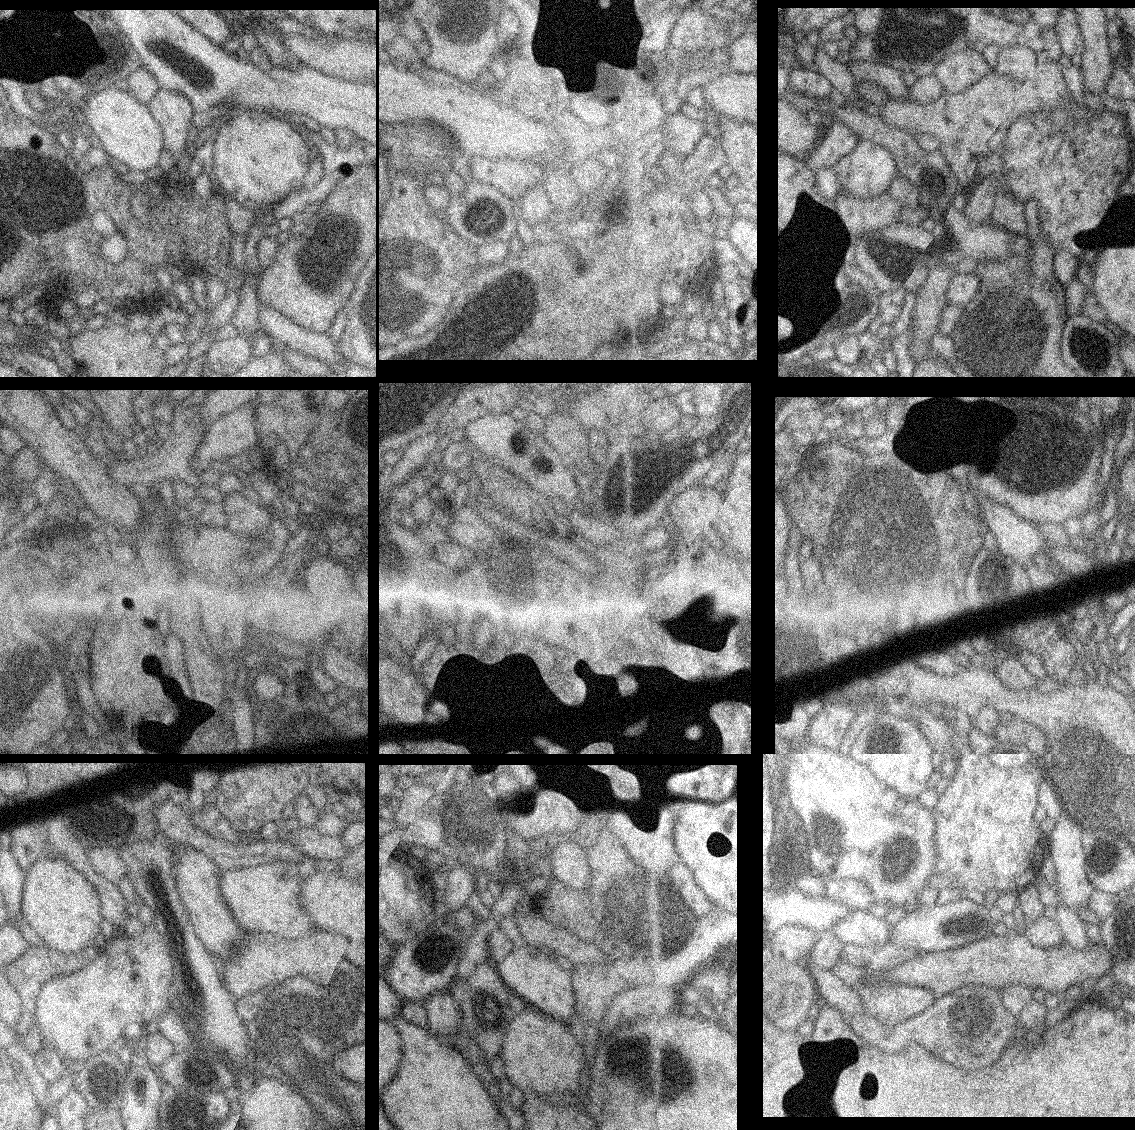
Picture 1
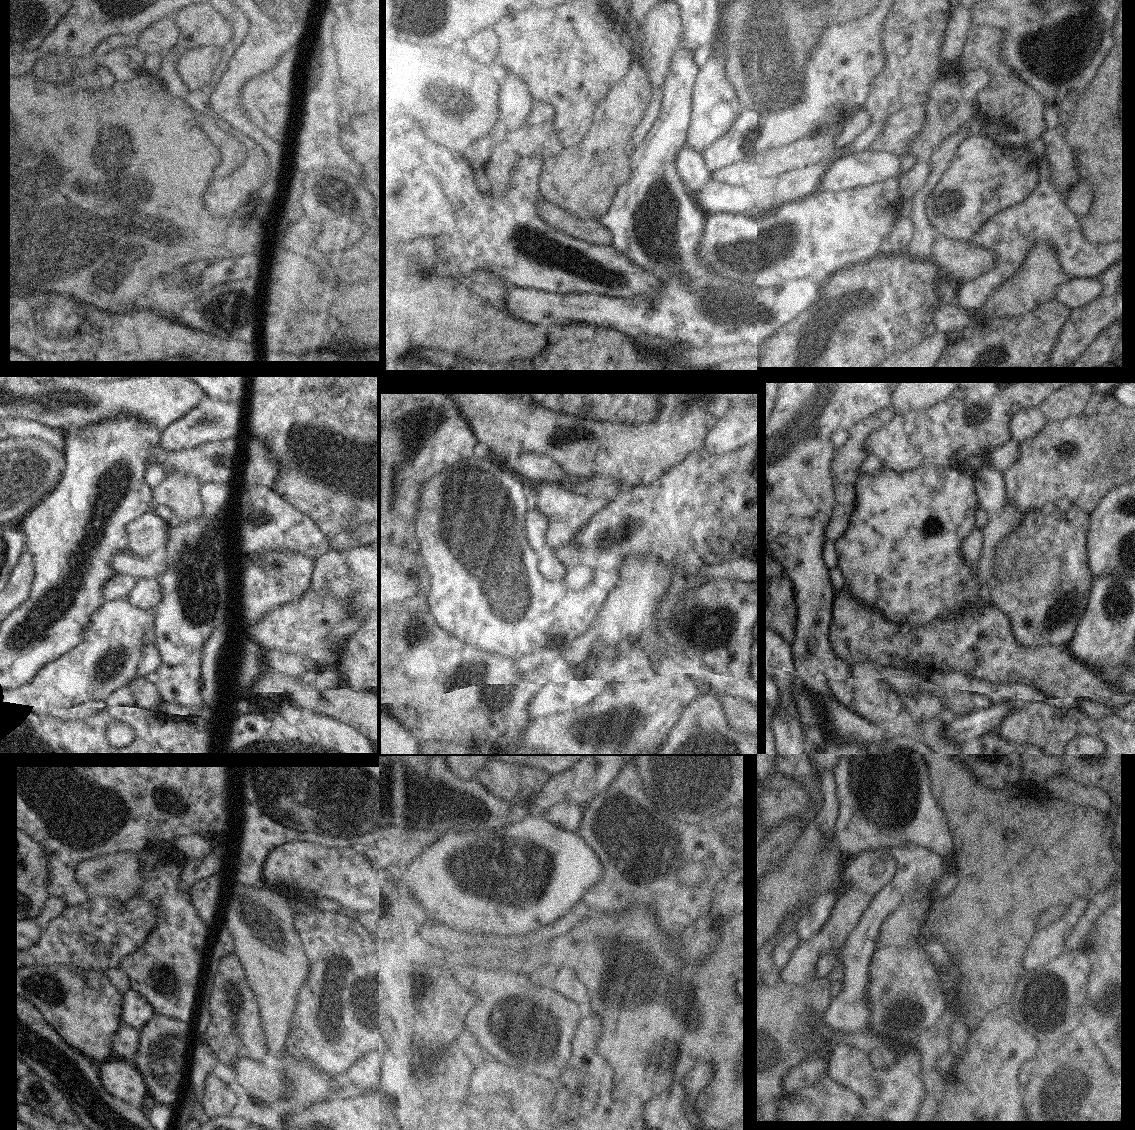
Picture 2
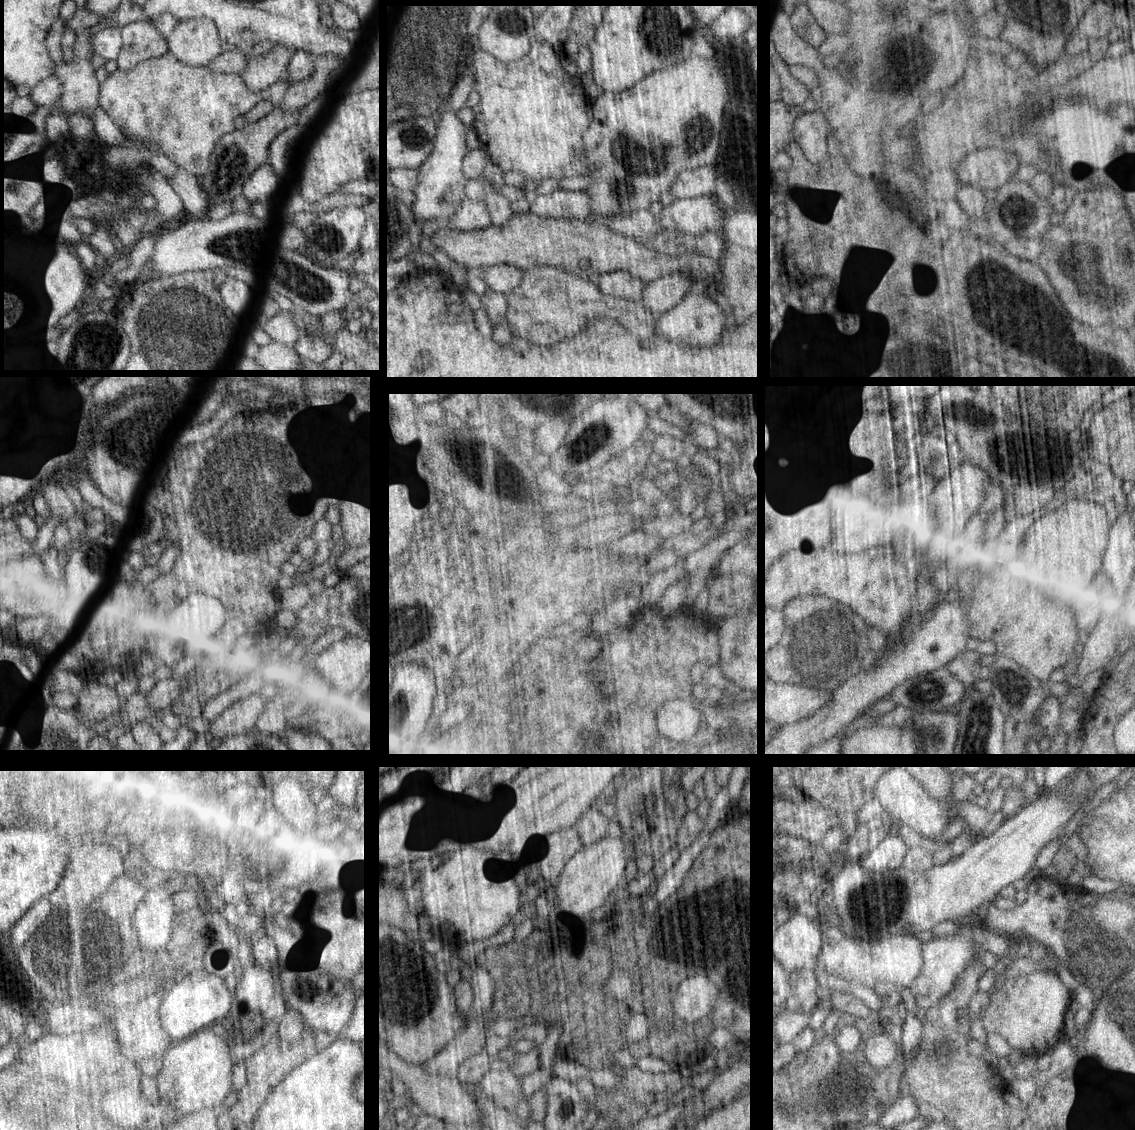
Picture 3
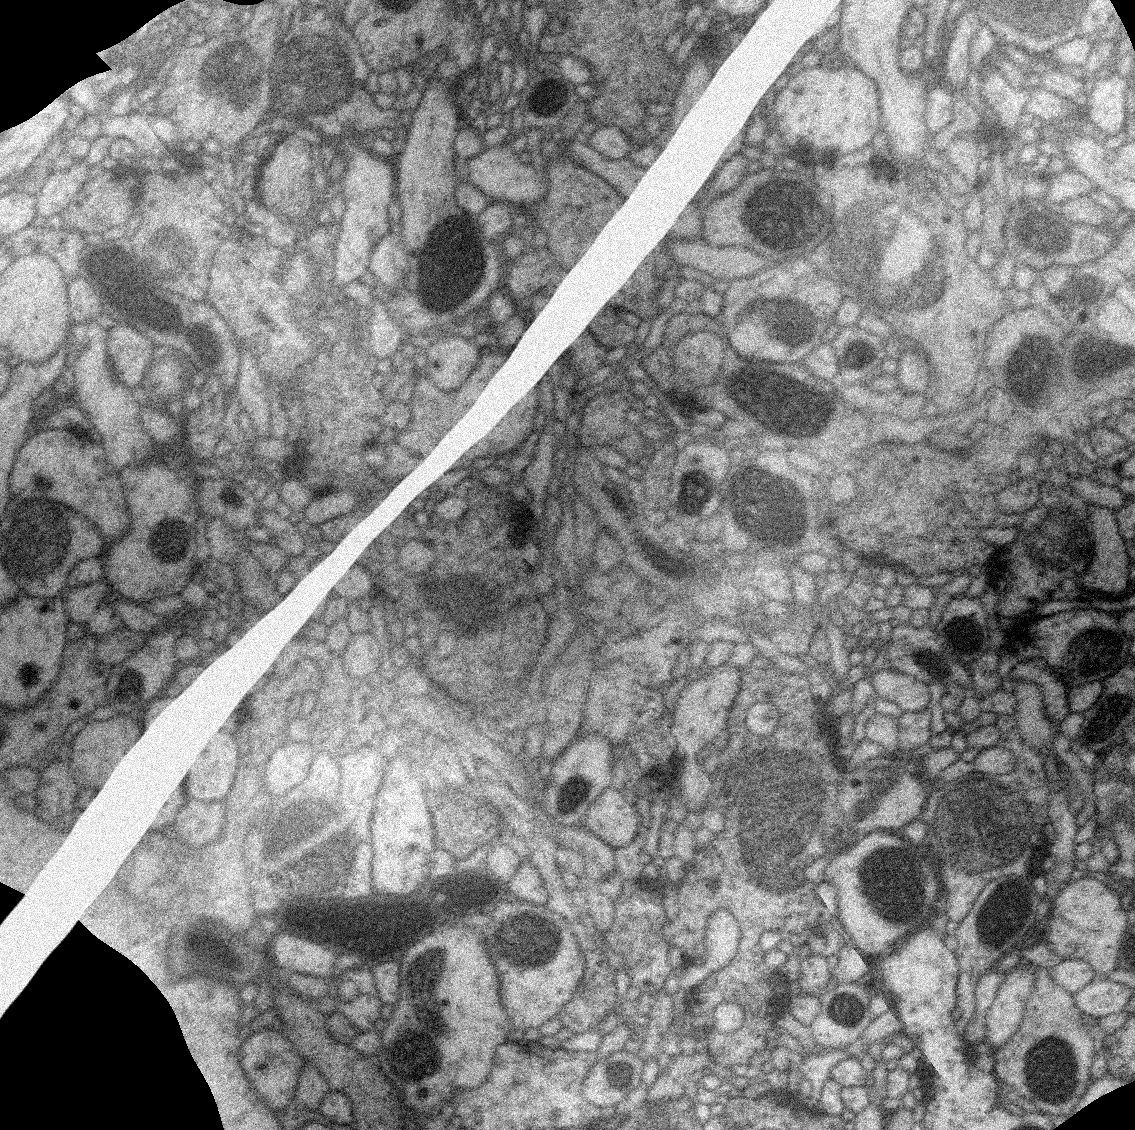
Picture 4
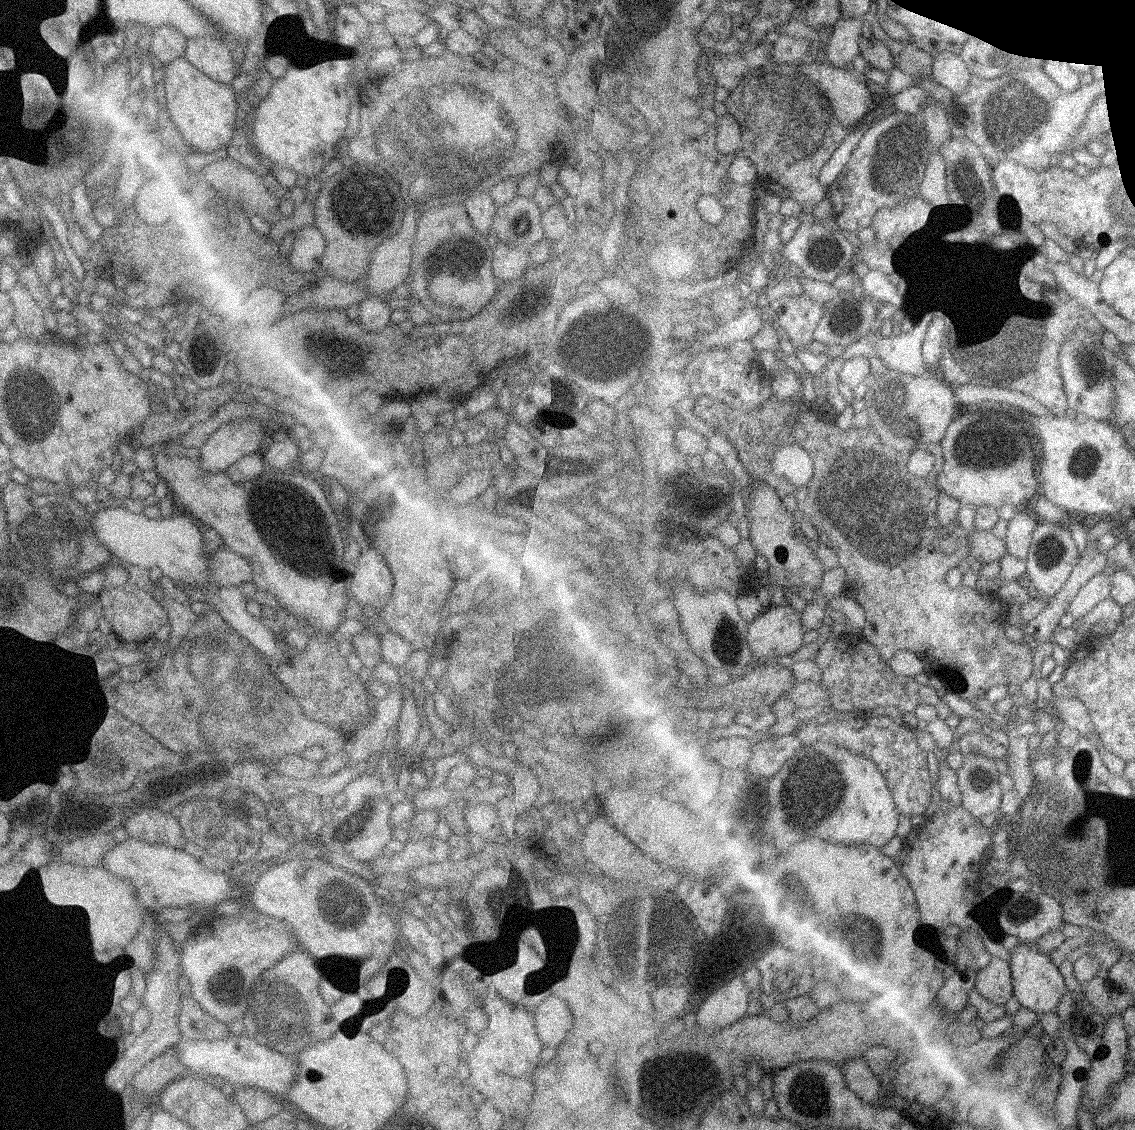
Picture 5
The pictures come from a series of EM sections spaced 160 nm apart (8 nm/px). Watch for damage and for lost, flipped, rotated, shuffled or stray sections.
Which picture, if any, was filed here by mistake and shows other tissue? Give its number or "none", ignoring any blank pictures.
2

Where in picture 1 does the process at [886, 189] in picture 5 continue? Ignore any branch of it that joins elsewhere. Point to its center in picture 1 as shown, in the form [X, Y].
[870, 171]

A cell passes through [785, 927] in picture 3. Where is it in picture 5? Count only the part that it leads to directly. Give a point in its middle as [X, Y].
[371, 585]

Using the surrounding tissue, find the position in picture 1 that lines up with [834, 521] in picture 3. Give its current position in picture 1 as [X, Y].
[282, 899]

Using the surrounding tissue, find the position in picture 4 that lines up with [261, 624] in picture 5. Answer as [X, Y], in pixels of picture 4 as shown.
[350, 296]

